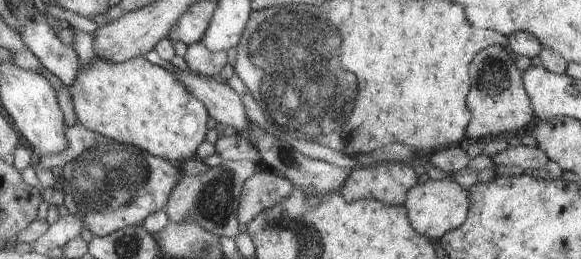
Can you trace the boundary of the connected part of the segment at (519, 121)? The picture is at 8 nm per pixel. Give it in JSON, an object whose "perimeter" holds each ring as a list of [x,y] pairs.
{"perimeter":[[[499,45],[482,48],[468,66],[471,78],[471,91],[467,93],[466,104],[472,114],[472,119],[467,125],[467,137],[482,139],[500,133],[512,131],[522,132],[522,127],[528,126],[532,121],[532,110],[528,101],[528,94],[520,81],[520,73],[514,67],[514,61],[508,57],[509,51],[504,51]]]}

